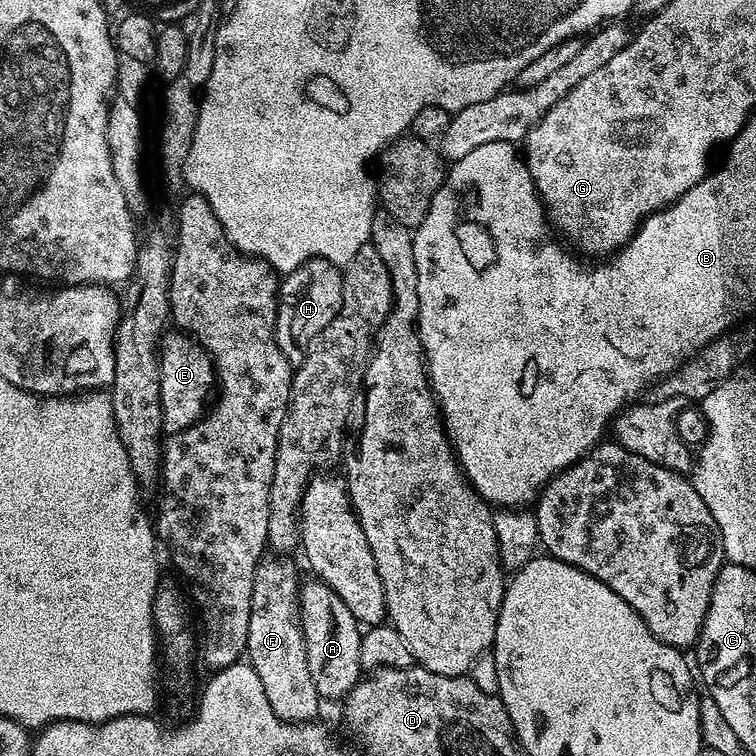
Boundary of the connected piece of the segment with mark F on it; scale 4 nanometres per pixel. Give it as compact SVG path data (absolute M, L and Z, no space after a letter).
M268 556L256 567L254 590L247 634L246 658L262 681L270 710L291 724L306 724L317 719L322 707L318 690L314 690L306 661L304 635L299 616L300 577L288 558Z

